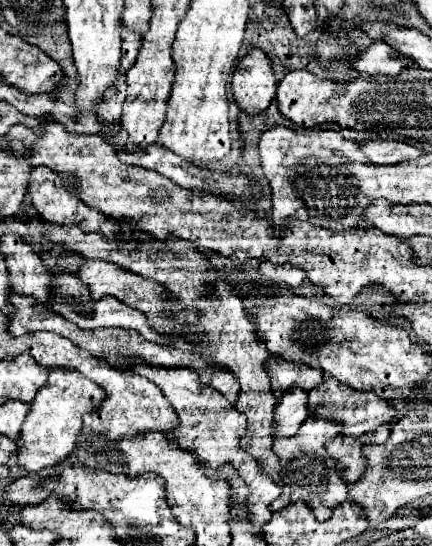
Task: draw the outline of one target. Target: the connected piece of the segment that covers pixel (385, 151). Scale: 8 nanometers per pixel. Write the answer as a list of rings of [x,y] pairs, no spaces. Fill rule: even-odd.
[[[366,139],[358,141],[358,145],[372,163],[398,163],[400,159],[408,159],[406,151],[394,151],[394,141]]]

